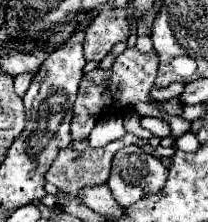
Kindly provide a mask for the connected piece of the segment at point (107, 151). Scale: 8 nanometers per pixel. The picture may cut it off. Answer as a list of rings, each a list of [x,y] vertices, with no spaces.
[[[126,133],[126,139],[118,139],[116,143],[108,143],[106,147],[88,147],[84,151],[74,151],[74,149],[62,149],[58,153],[58,157],[54,159],[52,167],[48,169],[46,173],[46,181],[48,183],[54,183],[58,189],[66,191],[68,195],[76,197],[78,189],[84,187],[84,185],[96,185],[96,183],[106,183],[108,181],[108,175],[110,175],[110,161],[114,157],[114,153],[120,149],[120,147],[126,147],[126,145],[138,145],[138,147],[144,147],[148,143],[148,139],[140,139],[132,133]]]

